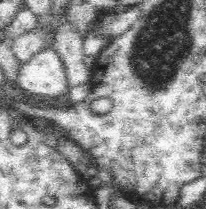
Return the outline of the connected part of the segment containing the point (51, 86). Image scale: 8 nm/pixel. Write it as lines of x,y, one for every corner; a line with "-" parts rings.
51,46
21,64
17,85
30,96
64,99
68,90
65,62

